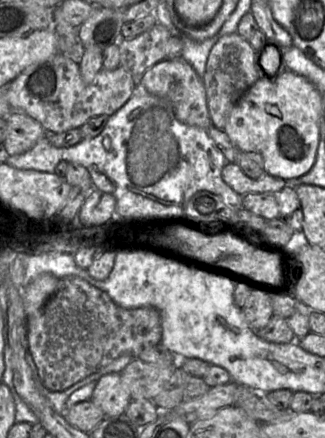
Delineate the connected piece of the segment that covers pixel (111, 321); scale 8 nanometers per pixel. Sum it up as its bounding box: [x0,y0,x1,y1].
[27,276,162,392]

